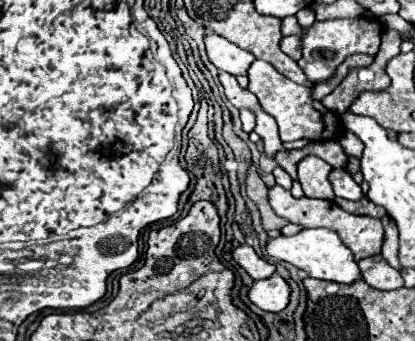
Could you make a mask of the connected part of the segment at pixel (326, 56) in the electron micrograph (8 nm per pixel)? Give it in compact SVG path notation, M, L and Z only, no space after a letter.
M367 17L315 21L309 27L309 31L305 31L303 35L303 57L299 59L299 65L313 83L329 79L335 73L337 65L345 61L347 55L353 55L353 53L375 55L379 51L381 33L383 33L383 25L377 19L367 19Z

